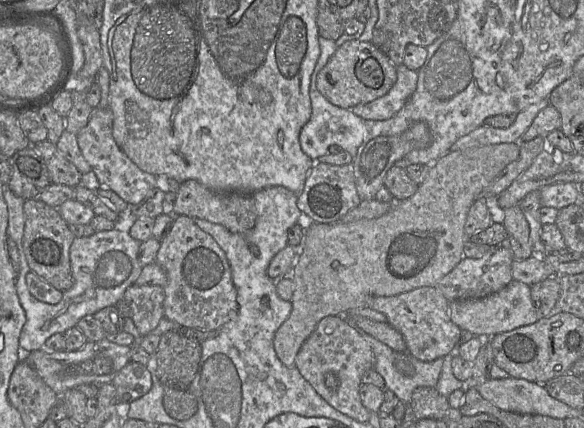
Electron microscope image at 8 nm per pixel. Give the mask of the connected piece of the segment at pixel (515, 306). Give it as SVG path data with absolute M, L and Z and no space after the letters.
M512 280L501 290L484 298L449 302L449 317L461 330L467 330L475 336L492 337L521 326L533 324L544 316L534 306L531 298L531 286Z

